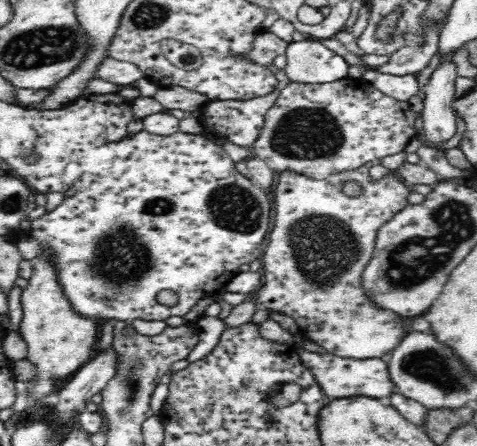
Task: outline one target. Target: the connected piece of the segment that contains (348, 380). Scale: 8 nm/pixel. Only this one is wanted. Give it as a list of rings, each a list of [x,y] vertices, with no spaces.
[[[294,343],[293,346],[298,351],[303,364],[311,369],[329,400],[359,395],[380,399],[396,393],[396,385],[391,382],[389,377],[387,360],[382,357],[355,360],[353,358],[341,358],[329,353],[321,355],[309,351],[297,343]]]

